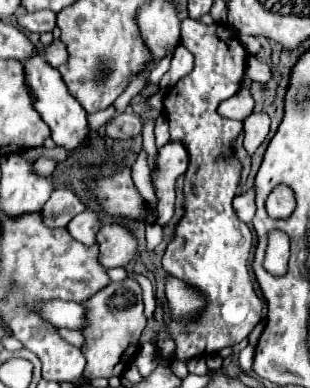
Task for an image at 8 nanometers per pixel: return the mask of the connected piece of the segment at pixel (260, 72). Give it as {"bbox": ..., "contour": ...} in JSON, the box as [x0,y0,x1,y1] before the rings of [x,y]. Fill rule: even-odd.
{"bbox":[245,55,271,83],"contour":[[[253,55],[247,57],[245,75],[247,75],[249,79],[257,81],[257,83],[267,83],[267,81],[271,81],[271,69],[269,69],[265,63],[261,63],[257,57],[253,57]]]}

